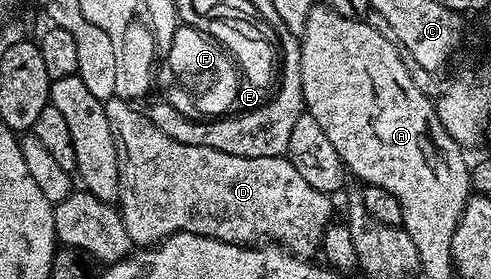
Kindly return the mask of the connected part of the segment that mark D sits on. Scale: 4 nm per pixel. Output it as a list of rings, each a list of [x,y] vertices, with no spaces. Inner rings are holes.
[[[110,98],[104,101],[107,122],[113,131],[113,137],[117,143],[117,157],[119,158],[119,182],[121,183],[121,198],[119,201],[119,211],[123,222],[127,226],[127,234],[137,246],[156,246],[168,236],[174,236],[177,232],[190,232],[206,236],[212,240],[222,240],[228,244],[239,244],[242,246],[257,246],[262,242],[276,242],[280,247],[290,251],[294,256],[302,258],[313,258],[318,255],[321,239],[325,233],[325,228],[334,219],[333,204],[330,193],[315,190],[315,186],[310,186],[301,177],[299,170],[291,166],[291,162],[285,156],[268,156],[267,158],[247,158],[239,154],[227,154],[223,150],[215,150],[211,146],[191,146],[187,142],[179,142],[159,130],[155,122],[151,122],[145,117],[144,111],[140,107],[134,106],[124,98]]]

